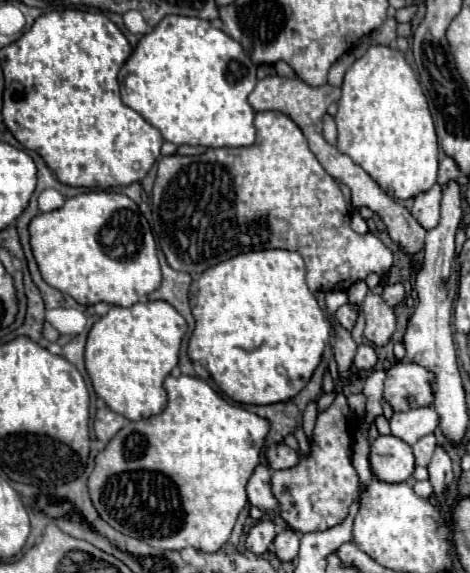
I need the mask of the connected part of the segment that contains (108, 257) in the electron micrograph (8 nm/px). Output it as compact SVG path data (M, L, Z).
M89 191L75 195L67 199L61 209L39 213L29 223L29 235L43 279L61 293L71 295L79 305L95 305L105 301L119 307L131 307L143 295L149 295L161 285L161 269L151 227L139 211L139 205L123 193Z

